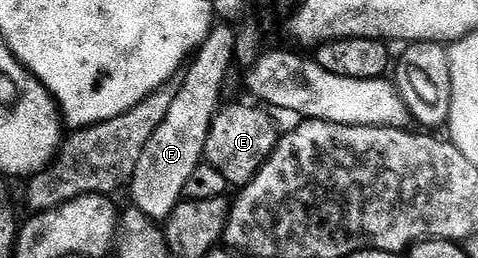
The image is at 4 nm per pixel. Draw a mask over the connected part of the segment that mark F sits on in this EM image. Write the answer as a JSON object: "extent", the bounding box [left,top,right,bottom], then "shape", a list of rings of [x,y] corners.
{"extent":[130,35,230,221],"shape":[[[209,35],[187,68],[188,76],[185,77],[184,84],[179,84],[170,105],[170,113],[166,113],[162,125],[154,129],[150,141],[146,141],[146,149],[142,149],[142,157],[138,157],[138,165],[130,180],[132,203],[137,207],[133,208],[149,221],[167,220],[176,204],[181,202],[194,169],[204,159],[212,120],[216,118],[221,106],[220,95],[222,96],[224,81],[230,71],[224,66],[224,59],[230,59],[228,35]]]}

